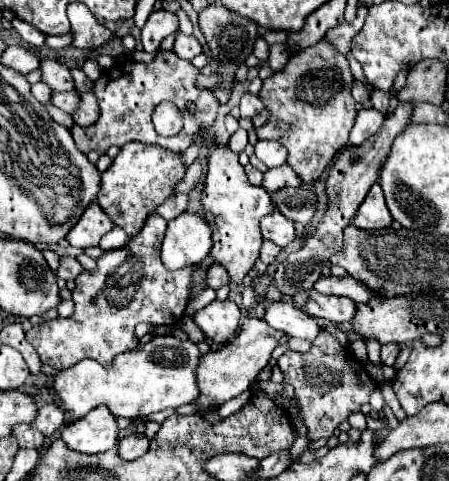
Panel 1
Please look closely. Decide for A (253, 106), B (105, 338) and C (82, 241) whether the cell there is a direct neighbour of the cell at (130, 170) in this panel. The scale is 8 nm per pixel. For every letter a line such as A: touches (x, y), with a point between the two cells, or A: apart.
A: apart
B: touches (143, 223)
C: touches (105, 213)

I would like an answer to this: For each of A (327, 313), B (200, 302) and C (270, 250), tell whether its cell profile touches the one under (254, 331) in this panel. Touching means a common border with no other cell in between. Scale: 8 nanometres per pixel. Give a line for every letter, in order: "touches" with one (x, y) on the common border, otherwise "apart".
A: apart
B: apart
C: apart

